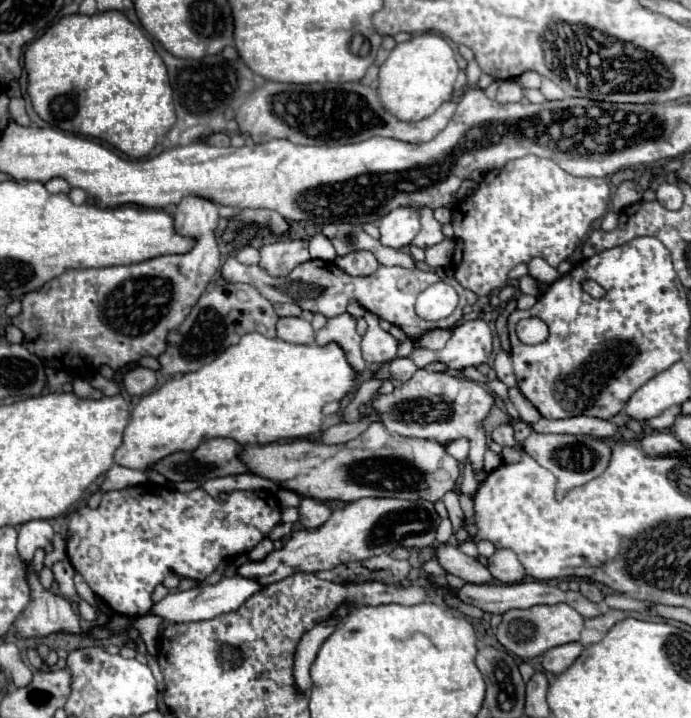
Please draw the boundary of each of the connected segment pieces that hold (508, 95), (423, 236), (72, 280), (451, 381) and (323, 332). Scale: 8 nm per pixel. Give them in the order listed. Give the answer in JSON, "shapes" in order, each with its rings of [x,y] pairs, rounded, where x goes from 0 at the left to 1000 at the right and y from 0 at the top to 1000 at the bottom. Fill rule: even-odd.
{"shapes":[[[[732,111],[732,114],[721,114],[721,131],[718,131],[718,139],[724,145],[732,145],[732,142],[753,142],[755,139],[755,123],[744,114],[744,111]]],[[[614,290],[608,295],[608,306],[611,306],[611,320],[602,326],[602,331],[596,334],[599,343],[605,345],[619,345],[619,343],[628,343],[628,340],[637,340],[643,334],[643,326],[640,326],[640,312],[634,312],[625,301],[625,292],[622,290]]],[[[269,273],[255,287],[252,320],[284,334],[275,351],[226,357],[185,370],[96,376],[58,404],[38,409],[32,435],[17,443],[17,451],[38,465],[35,482],[75,513],[93,510],[107,515],[156,507],[171,515],[205,496],[229,499],[240,487],[243,462],[263,451],[318,376],[313,318],[315,287],[287,273]],[[258,379],[269,390],[258,390]]],[[[616,513],[602,515],[602,521],[582,535],[582,540],[570,540],[570,546],[544,552],[538,565],[553,577],[553,591],[562,602],[579,607],[619,610],[640,618],[648,618],[663,610],[680,613],[680,646],[689,657],[689,669],[700,669],[703,657],[698,657],[698,638],[703,630],[703,607],[698,596],[698,585],[715,563],[715,552],[709,543],[686,529],[674,529],[666,521],[654,518],[622,518]]],[[[498,435],[495,440],[475,443],[472,454],[457,462],[457,476],[463,482],[475,476],[489,476],[501,487],[504,504],[518,518],[530,515],[530,504],[524,501],[524,493],[521,493],[521,465],[515,462],[515,443],[507,440],[504,435]]]]}

